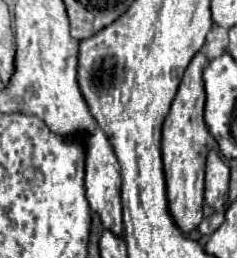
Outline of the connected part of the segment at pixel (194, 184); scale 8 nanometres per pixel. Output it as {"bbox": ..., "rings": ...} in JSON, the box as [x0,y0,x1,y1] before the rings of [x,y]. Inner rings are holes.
{"bbox":[162,52,216,234],"rings":[[[198,52],[180,82],[178,94],[172,102],[172,108],[164,120],[162,128],[162,160],[164,160],[164,174],[166,174],[166,192],[168,192],[168,208],[174,216],[176,224],[182,232],[190,234],[194,228],[198,228],[202,220],[202,206],[204,206],[204,164],[206,156],[216,144],[214,136],[210,134],[206,122],[204,122],[204,104],[206,104],[206,92],[204,92],[204,80],[202,70],[206,66],[208,58]]]}

